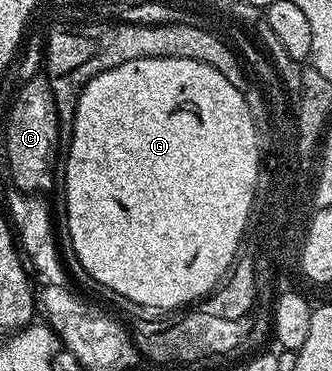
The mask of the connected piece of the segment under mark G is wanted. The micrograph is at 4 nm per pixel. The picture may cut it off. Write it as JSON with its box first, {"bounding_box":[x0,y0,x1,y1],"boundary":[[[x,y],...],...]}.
{"bounding_box":[63,59,255,305],"boundary":[[[133,59],[129,63],[121,63],[121,67],[113,67],[98,73],[89,83],[83,85],[79,92],[79,98],[75,104],[75,118],[73,119],[73,131],[69,138],[71,146],[67,149],[67,166],[63,169],[63,201],[67,204],[67,238],[66,240],[73,247],[77,259],[81,259],[83,269],[91,269],[99,281],[107,281],[107,285],[115,285],[119,293],[127,293],[127,297],[135,297],[135,301],[147,301],[147,305],[175,304],[175,301],[183,301],[187,305],[189,299],[206,297],[217,285],[217,278],[221,276],[221,271],[233,263],[233,255],[238,250],[238,243],[242,240],[242,232],[245,231],[243,218],[247,218],[247,201],[251,201],[251,181],[255,181],[255,137],[251,137],[251,121],[245,120],[245,111],[240,99],[244,98],[244,90],[233,87],[221,71],[217,71],[212,65],[197,63],[193,59]]]}

